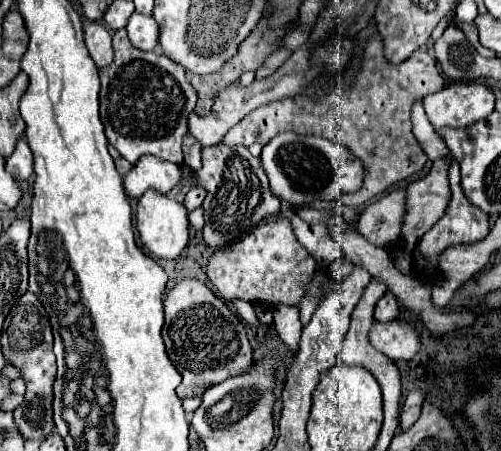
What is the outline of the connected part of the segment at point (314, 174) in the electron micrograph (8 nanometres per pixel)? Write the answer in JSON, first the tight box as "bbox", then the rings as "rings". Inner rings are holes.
{"bbox":[261,133,363,205],"rings":[[[283,133],[273,137],[261,153],[261,163],[269,175],[273,193],[295,205],[309,205],[313,199],[339,199],[343,193],[353,193],[363,183],[361,161],[343,145],[335,145],[323,137]]]}

